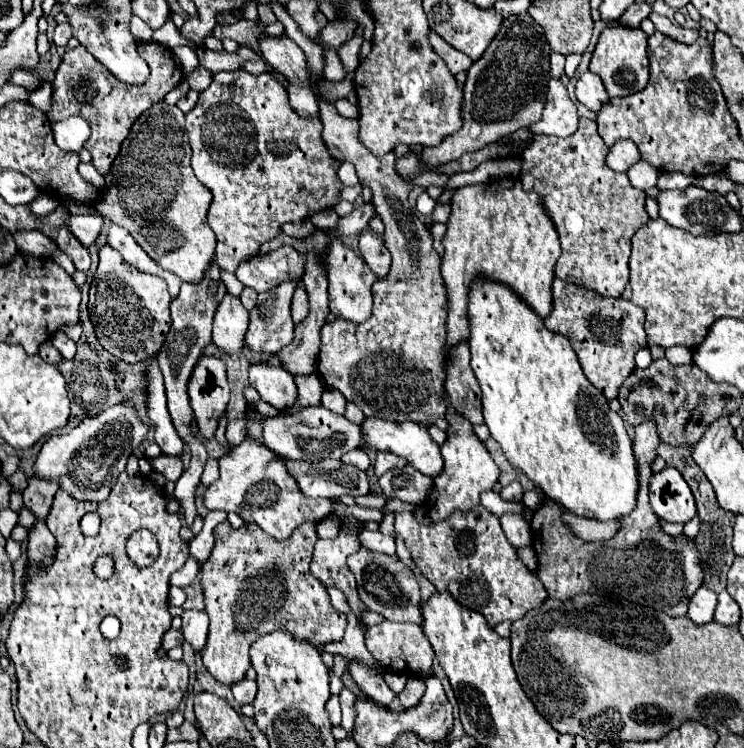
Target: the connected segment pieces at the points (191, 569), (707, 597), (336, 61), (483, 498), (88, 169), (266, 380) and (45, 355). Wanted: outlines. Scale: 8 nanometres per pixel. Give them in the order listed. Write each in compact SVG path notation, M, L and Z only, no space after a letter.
M190 555L188 561L186 561L178 571L174 571L174 573L170 575L170 585L174 585L174 587L188 587L188 585L194 581L194 577L196 577L198 571L200 571L200 565L198 565L198 561Z
M700 587L692 599L690 599L690 605L688 605L688 617L696 623L696 625L704 625L708 621L714 619L714 607L716 607L716 593L706 589L706 587Z
M324 49L324 75L332 81L340 81L346 75L336 49Z
M484 491L482 495L480 495L480 505L484 507L484 509L488 509L488 511L492 511L494 515L502 515L502 513L506 513L506 511L516 511L518 515L522 515L522 509L524 509L524 505L522 503L508 503L508 501L504 501L502 497L500 497L500 493L494 493L494 491Z
M80 163L78 165L78 173L90 183L90 185L94 185L94 187L104 187L106 183L104 183L104 177L96 171L96 167L92 165L92 163Z
M260 361L250 363L250 385L260 393L260 399L282 413L290 413L298 399L298 389L282 367L270 367Z
M46 341L46 343L42 343L42 345L40 345L40 357L42 357L44 361L52 363L52 365L56 365L56 363L60 363L60 361L62 361L60 351L58 351L50 341Z

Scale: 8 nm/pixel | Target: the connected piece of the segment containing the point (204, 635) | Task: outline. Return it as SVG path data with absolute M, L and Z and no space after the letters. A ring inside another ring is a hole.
M184 611L182 635L184 635L184 641L192 645L194 651L202 651L208 639L208 615L204 611Z

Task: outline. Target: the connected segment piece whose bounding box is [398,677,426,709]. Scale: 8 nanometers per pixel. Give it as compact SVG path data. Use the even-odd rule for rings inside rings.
M410 679L408 681L408 685L406 685L406 689L398 695L400 697L400 701L402 701L402 705L404 707L416 707L418 703L420 703L420 699L422 699L422 695L424 695L424 679Z

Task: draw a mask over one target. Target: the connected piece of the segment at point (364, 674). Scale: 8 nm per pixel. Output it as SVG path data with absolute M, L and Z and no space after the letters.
M350 663L348 665L348 669L342 673L342 683L360 701L372 701L374 699L376 703L388 707L388 703L396 697L396 693L386 685L384 675L380 675L380 671L368 671L366 667L358 667L358 663Z

